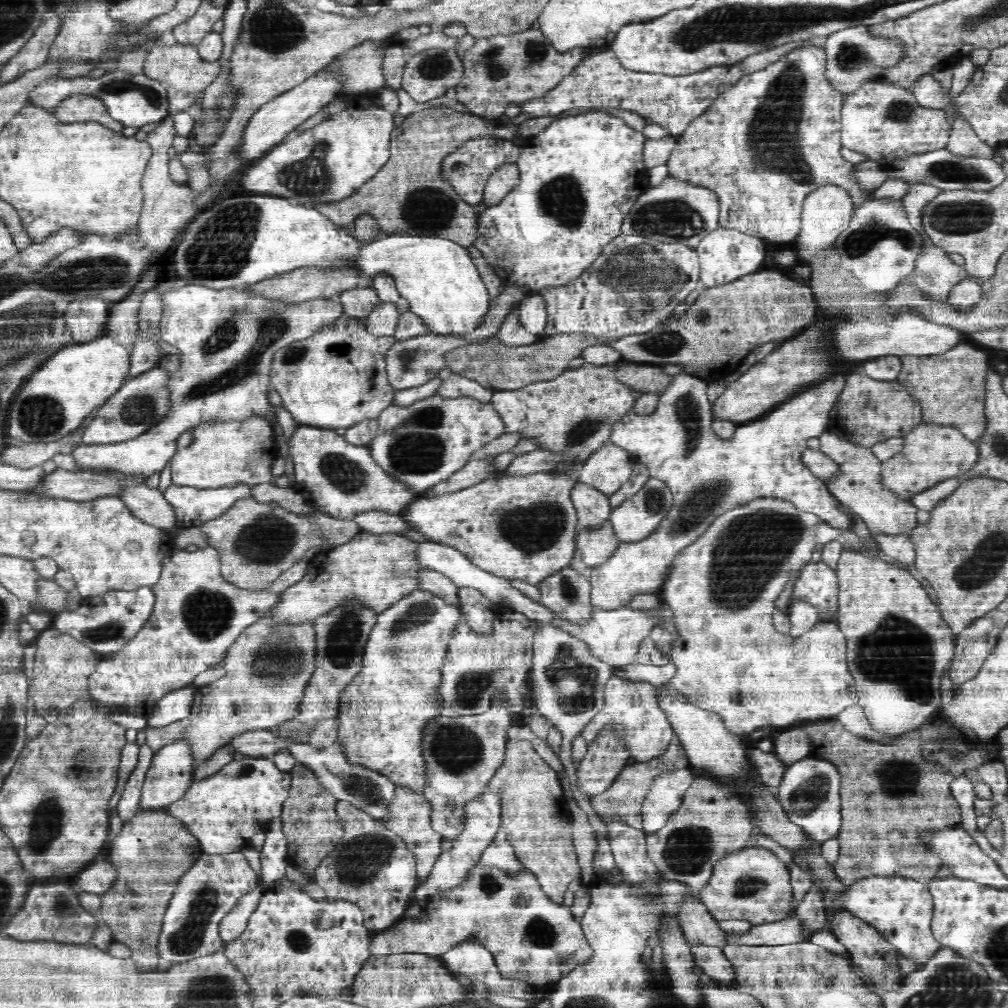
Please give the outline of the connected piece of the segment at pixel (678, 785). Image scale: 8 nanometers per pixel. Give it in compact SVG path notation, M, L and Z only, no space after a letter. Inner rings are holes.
M690 766L663 769L650 780L650 788L642 803L643 831L654 833L666 826L670 817L682 806L685 792L695 776Z

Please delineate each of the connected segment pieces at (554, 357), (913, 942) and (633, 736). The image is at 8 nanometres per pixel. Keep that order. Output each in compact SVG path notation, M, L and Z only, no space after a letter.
M556 335L542 336L536 344L519 347L502 347L502 345L462 345L442 354L444 367L452 372L478 381L478 384L495 391L518 390L535 384L552 380L560 376L568 367L572 358L578 358L581 350L596 344L590 335Z
M902 878L864 879L853 884L848 896L840 900L842 907L872 924L883 938L904 956L925 963L936 951L943 948L932 933L935 903L927 884Z
M612 673L605 686L602 710L588 722L580 735L587 745L610 735L622 746L626 755L636 761L646 762L660 756L668 748L673 732L669 713L662 705L659 687L645 680L624 680Z

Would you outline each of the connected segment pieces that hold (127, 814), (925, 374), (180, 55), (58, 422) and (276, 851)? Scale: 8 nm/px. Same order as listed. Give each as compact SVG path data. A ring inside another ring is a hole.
M148 741L141 745L137 769L130 775L115 810L111 812L118 815L122 822L132 819L142 810L142 791L147 768L150 766L150 760L152 760L154 752L155 750L149 745Z
M962 342L942 354L901 356L901 361L903 367L897 381L920 402L924 421L953 425L972 441L977 441L983 436L986 431L986 387L983 386L982 374L986 364L990 363L983 350L972 347L968 342Z
M209 32L197 46L182 44L180 41L172 46L155 43L144 60L143 73L166 86L169 114L175 115L203 100L206 88L219 77L224 68L220 58L225 54L226 43L221 32Z
M109 333L89 343L66 342L26 381L12 404L7 434L14 441L57 443L78 430L130 378L129 350Z
M279 817L270 820L265 830L265 843L259 852L262 876L270 883L280 883L290 865L286 852L286 843L283 842L282 838L280 822Z

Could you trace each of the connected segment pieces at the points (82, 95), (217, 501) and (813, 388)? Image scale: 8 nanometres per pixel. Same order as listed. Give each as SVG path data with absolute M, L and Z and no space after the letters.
M70 92L51 109L52 116L62 122L90 118L106 125L109 129L121 131L123 124L110 116L105 100L90 92Z
M251 486L202 488L200 500L169 500L177 509L181 528L199 527L226 512L238 499L250 498Z
M854 372L830 374L822 381L816 381L816 384L800 389L800 392L760 418L738 424L736 435L729 441L718 438L712 429L712 404L708 397L708 384L686 373L667 375L668 384L664 385L663 392L659 393L658 403L652 413L636 413L631 408L629 412L620 416L611 426L607 444L626 450L635 462L644 464L650 471L651 478L662 481L670 489L675 503L670 507L666 519L662 520L660 528L652 532L650 537L637 543L620 542L604 564L592 568L590 598L592 610L616 610L628 607L634 599L642 595L659 595L681 552L702 537L717 516L731 508L749 503L750 500L760 497L784 499L791 502L798 510L815 514L840 529L852 527L853 516L856 514L840 511L838 500L831 494L826 483L806 467L805 456L808 448L805 442L807 438L819 437L829 432L830 414L853 374Z

